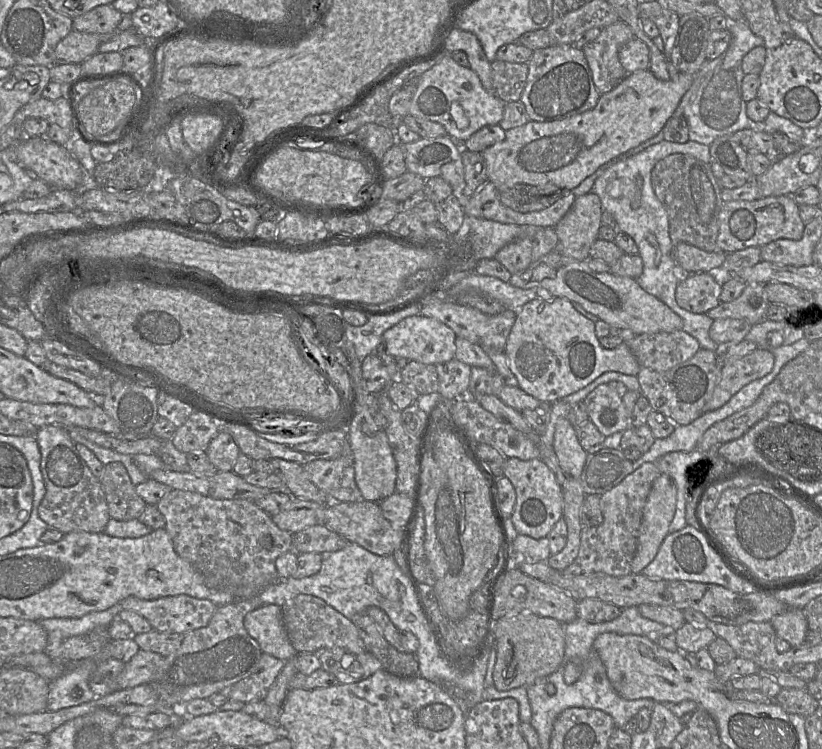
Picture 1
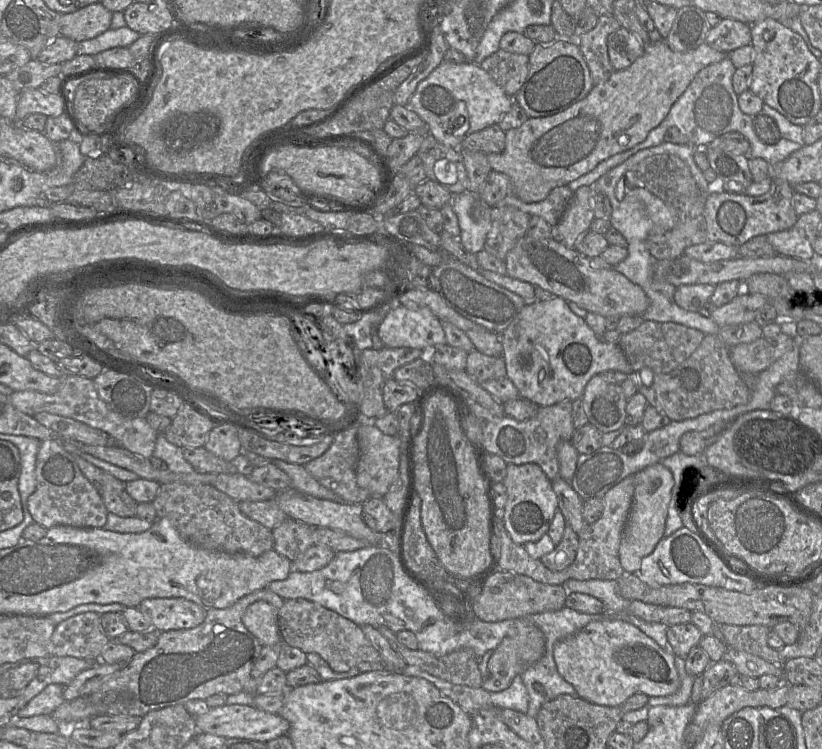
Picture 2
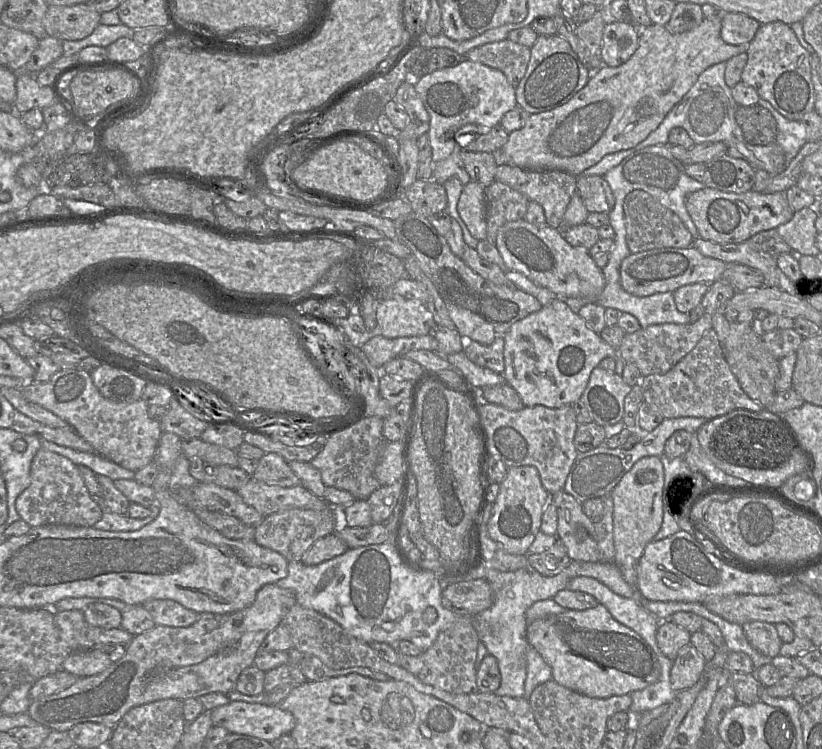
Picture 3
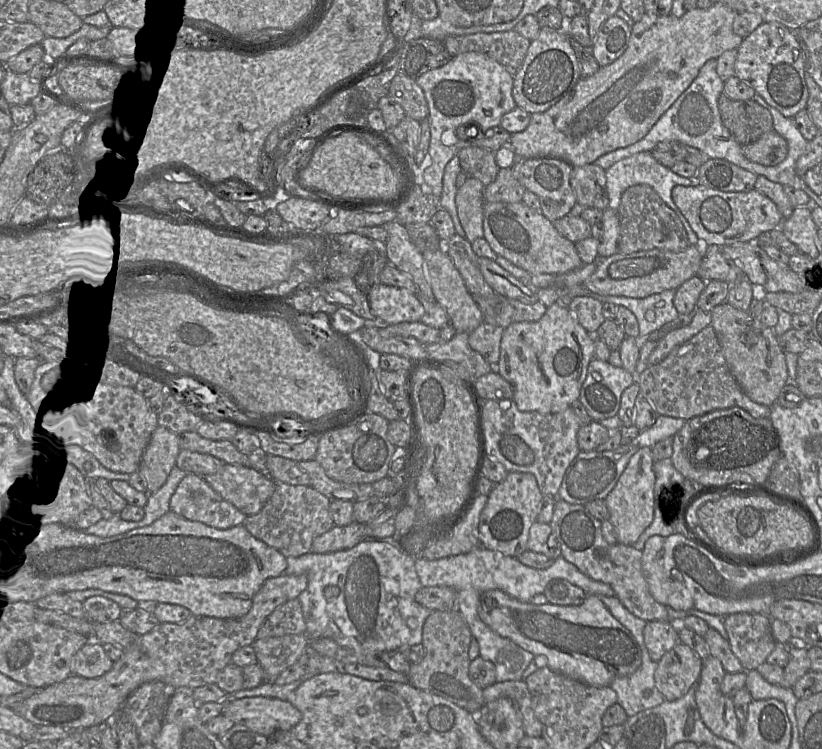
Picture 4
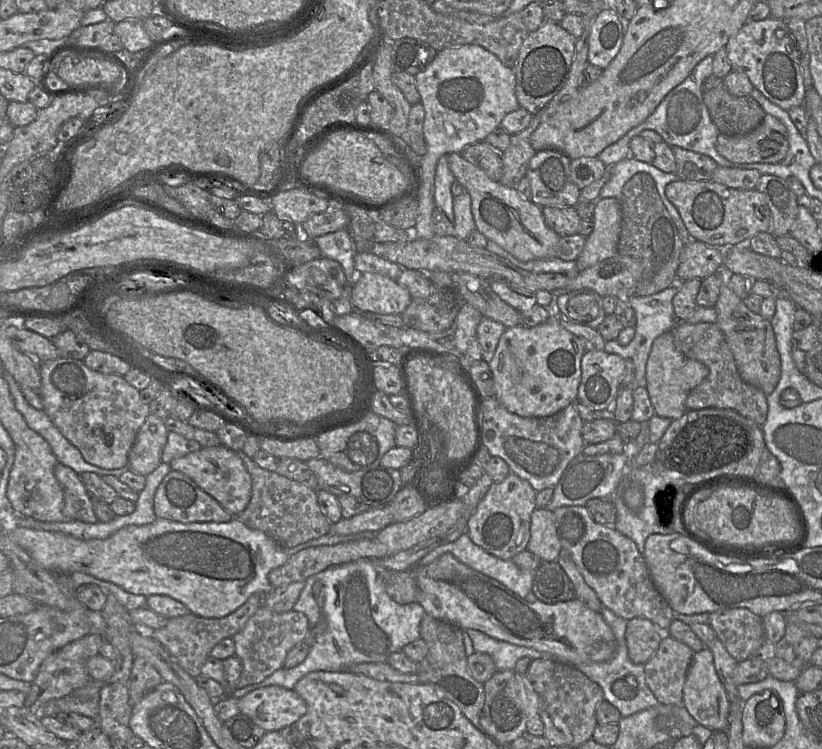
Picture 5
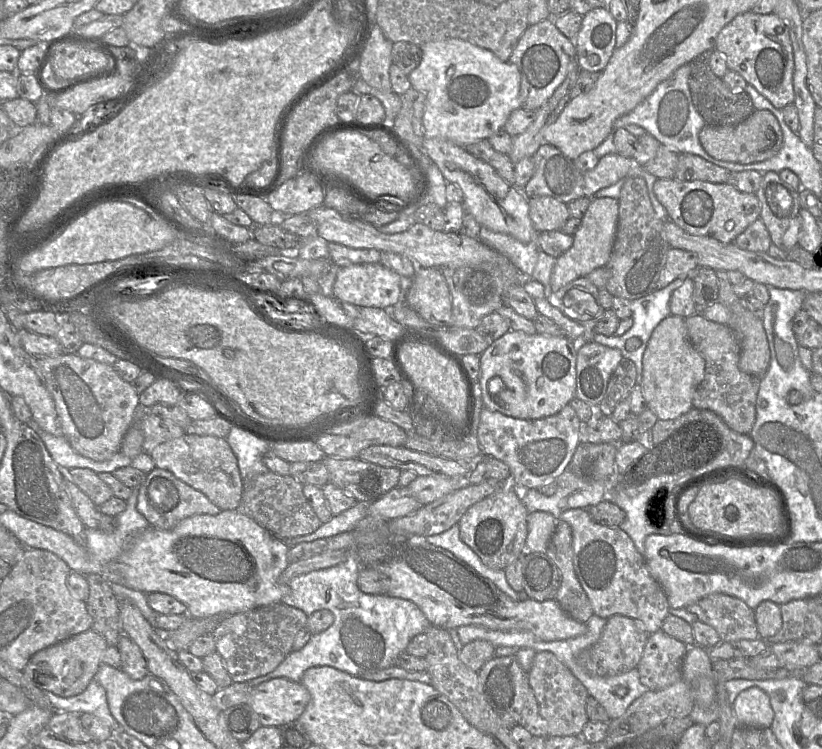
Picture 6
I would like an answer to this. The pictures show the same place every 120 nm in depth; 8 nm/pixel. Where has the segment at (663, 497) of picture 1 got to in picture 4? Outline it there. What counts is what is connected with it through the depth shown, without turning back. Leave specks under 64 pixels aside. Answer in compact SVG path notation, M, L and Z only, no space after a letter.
M651 448L639 449L629 460L618 482L605 498L618 543L632 546L642 532L652 523L654 517L654 460Z

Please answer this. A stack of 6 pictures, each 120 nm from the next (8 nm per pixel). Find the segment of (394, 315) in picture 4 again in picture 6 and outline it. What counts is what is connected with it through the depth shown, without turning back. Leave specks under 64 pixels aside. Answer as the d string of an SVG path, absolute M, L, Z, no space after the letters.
M381 263L356 264L340 267L333 285L333 297L357 307L389 310L403 302L404 280Z

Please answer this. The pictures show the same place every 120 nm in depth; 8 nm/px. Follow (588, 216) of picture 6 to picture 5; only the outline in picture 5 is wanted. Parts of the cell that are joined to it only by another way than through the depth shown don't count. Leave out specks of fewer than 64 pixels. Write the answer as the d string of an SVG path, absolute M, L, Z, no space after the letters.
M617 198L598 199L595 202L592 221L593 231L586 237L584 248L575 261L578 271L583 271L617 254L618 242L622 228L622 214L619 200Z

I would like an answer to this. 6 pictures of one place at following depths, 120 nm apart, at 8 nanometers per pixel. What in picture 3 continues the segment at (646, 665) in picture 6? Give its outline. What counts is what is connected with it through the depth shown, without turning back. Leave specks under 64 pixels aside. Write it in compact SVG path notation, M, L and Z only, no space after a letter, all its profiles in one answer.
M682 647L673 660L670 671L670 685L676 692L694 686L707 670L707 662L695 647Z

